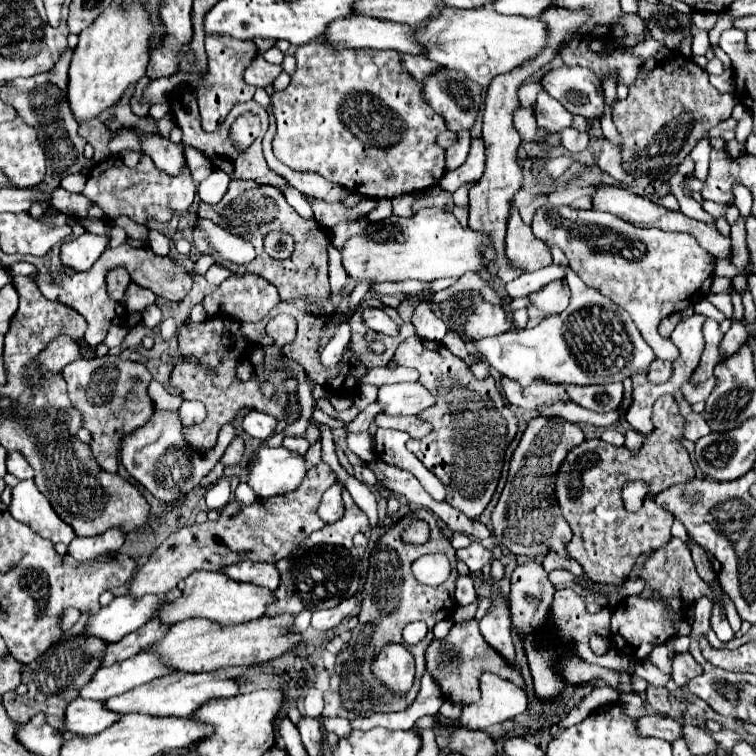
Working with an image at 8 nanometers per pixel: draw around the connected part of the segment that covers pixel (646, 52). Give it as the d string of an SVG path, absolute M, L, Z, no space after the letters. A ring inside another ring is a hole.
M649 37L649 39L645 39L641 45L637 45L635 47L635 53L645 61L647 57L651 57L651 55L655 55L659 49L663 49L665 45L659 45L659 41L655 41L653 37Z

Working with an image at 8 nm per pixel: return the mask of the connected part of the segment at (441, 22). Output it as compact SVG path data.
M445 7L431 21L415 29L415 39L423 45L425 57L445 69L465 73L481 89L487 89L491 79L519 67L525 59L541 53L547 43L545 25L539 19L519 15L501 15L489 9L453 9Z

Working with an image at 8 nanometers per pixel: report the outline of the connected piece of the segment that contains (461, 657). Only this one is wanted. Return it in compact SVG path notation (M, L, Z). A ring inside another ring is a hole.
M475 619L453 623L453 627L445 639L441 639L441 641L433 639L425 653L425 665L427 665L427 671L433 675L435 683L441 687L445 699L453 705L469 705L469 703L479 701L481 697L479 680L482 673L496 674L512 681L523 690L526 688L519 667L507 664L503 657L499 657L499 653L495 653L495 649L491 649L487 645L487 641L483 641Z

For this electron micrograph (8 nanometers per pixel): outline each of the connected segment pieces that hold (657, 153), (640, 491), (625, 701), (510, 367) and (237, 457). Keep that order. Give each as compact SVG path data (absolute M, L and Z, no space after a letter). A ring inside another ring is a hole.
M675 55L661 61L647 79L637 77L625 101L613 105L613 123L623 139L623 169L635 179L665 177L693 151L699 139L707 137L711 127L731 117L735 103L731 93L721 95L709 85L707 71L691 57Z
M633 481L623 487L623 501L629 511L637 511L647 495L647 487L643 481Z
M625 693L619 697L619 705L623 709L623 713L631 719L639 719L643 717L645 712L644 702L639 695L633 695L633 693Z
M571 269L565 281L571 289L571 301L563 313L543 319L533 329L475 339L471 341L475 355L501 375L519 379L523 387L535 377L543 377L551 383L605 385L625 381L637 371L647 371L657 357L647 341L643 341L631 315L597 289L585 285Z
M233 439L233 443L227 447L227 451L221 457L223 465L235 465L243 459L243 439Z

